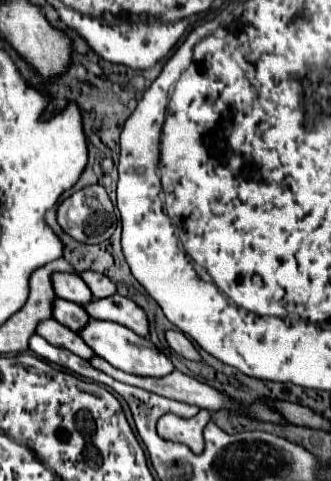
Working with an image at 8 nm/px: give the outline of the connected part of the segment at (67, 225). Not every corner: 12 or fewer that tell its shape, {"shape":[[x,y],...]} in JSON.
{"shape":[[103,186],[65,198],[57,222],[81,244],[101,244],[117,228]]}

